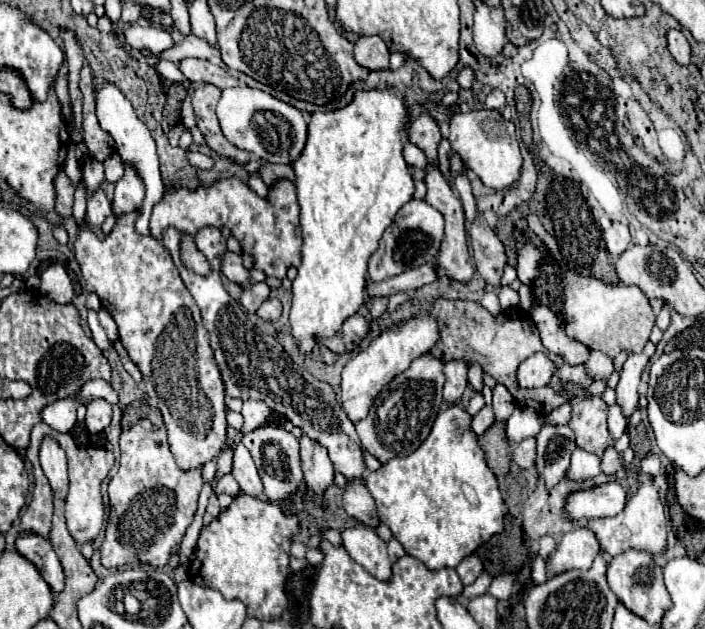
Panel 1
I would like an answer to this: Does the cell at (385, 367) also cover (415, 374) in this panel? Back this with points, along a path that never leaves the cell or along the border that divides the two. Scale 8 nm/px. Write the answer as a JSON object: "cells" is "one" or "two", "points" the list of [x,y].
{"cells":"two","points":[[355,424],[368,416],[378,393],[396,375],[406,371],[417,358],[430,353]]}

